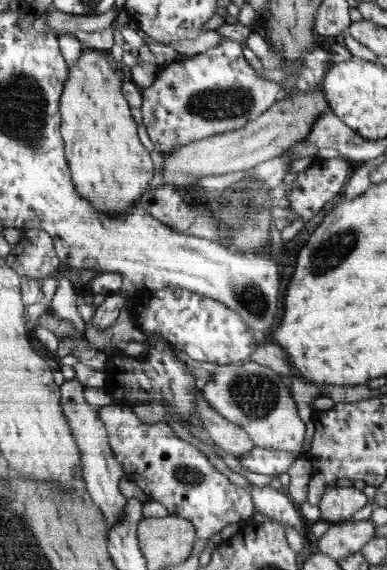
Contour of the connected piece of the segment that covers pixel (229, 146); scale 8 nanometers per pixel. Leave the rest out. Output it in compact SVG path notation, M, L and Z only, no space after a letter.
M316 80L313 90L310 86L305 89L298 88L239 130L208 136L196 143L180 147L173 154L165 155L164 182L174 189L184 190L204 176L220 176L239 170L249 171L260 163L280 157L296 142L304 140L304 136L310 134L310 128L316 124L316 118L331 112L330 103L323 93L323 80Z

